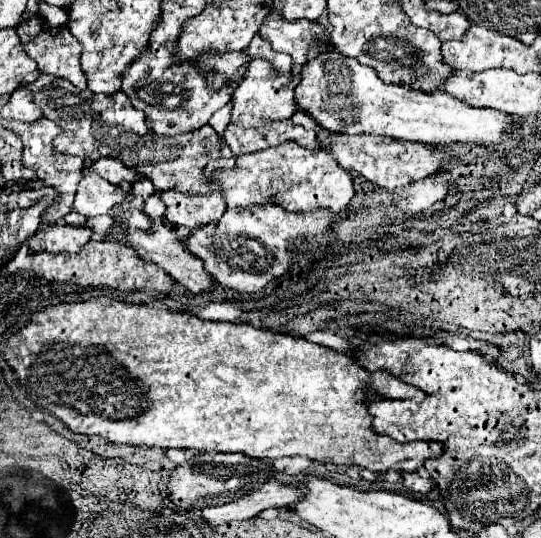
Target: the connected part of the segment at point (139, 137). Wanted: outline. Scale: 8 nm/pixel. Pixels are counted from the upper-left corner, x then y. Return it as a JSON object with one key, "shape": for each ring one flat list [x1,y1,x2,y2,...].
{"shape":[[39,71,39,79,35,83,21,83,21,87,33,93,43,117,55,121,63,129,63,135,59,135,55,143,57,153,79,155,91,161,101,157,119,159,123,165,141,171,145,177,151,177,155,189,161,191,175,187,179,191,207,193,211,189,203,179,203,167,207,161,219,158,220,136,213,127,205,125,193,133,157,137,147,131,143,113,131,105,123,91,117,91,115,95,97,95,89,89,79,91,75,85,65,83,65,79,47,75,43,71]]}

